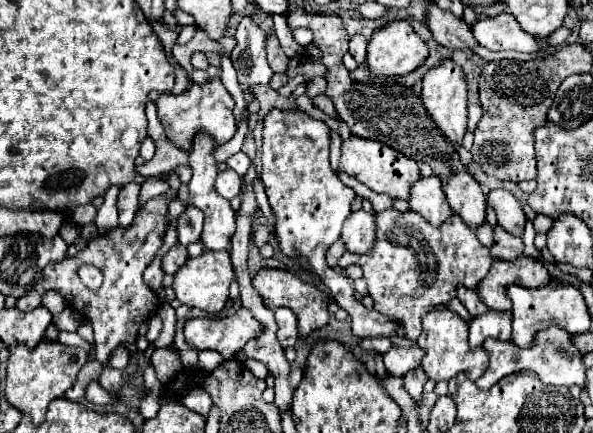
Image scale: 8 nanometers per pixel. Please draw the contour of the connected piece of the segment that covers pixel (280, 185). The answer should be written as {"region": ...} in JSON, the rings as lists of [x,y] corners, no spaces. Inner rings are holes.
{"region":[[[270,110],[268,116],[264,118],[264,136],[262,136],[262,182],[266,188],[266,196],[270,202],[270,208],[276,218],[274,226],[274,238],[282,250],[284,256],[294,258],[302,268],[318,274],[322,282],[330,288],[334,302],[344,308],[350,318],[352,318],[352,332],[360,338],[370,338],[370,336],[390,336],[396,332],[396,322],[390,322],[386,316],[378,314],[376,310],[366,310],[362,302],[354,296],[354,282],[350,278],[340,276],[326,264],[326,252],[328,248],[340,238],[340,230],[344,220],[350,214],[350,204],[356,198],[354,190],[344,186],[334,170],[330,168],[330,128],[322,120],[310,118],[302,110]]]}

